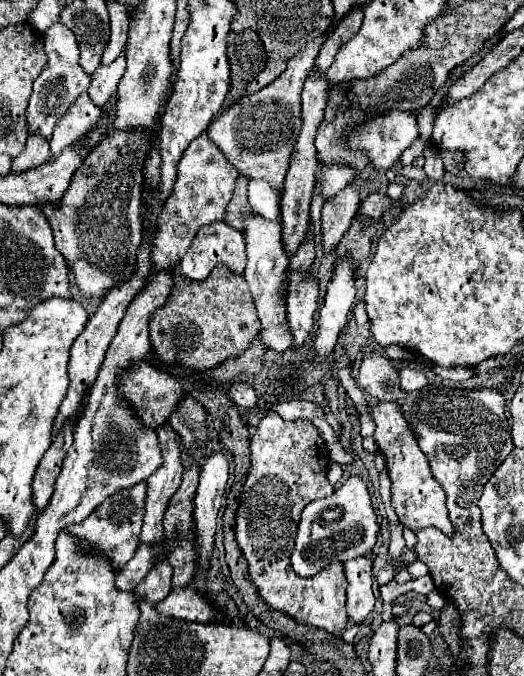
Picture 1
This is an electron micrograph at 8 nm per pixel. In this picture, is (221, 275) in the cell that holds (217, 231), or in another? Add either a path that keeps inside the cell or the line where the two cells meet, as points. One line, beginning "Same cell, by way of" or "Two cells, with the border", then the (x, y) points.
Two cells, with the border (180, 270), (192, 280), (205, 280), (210, 275), (210, 272), (219, 265), (228, 266), (234, 272), (244, 275)

